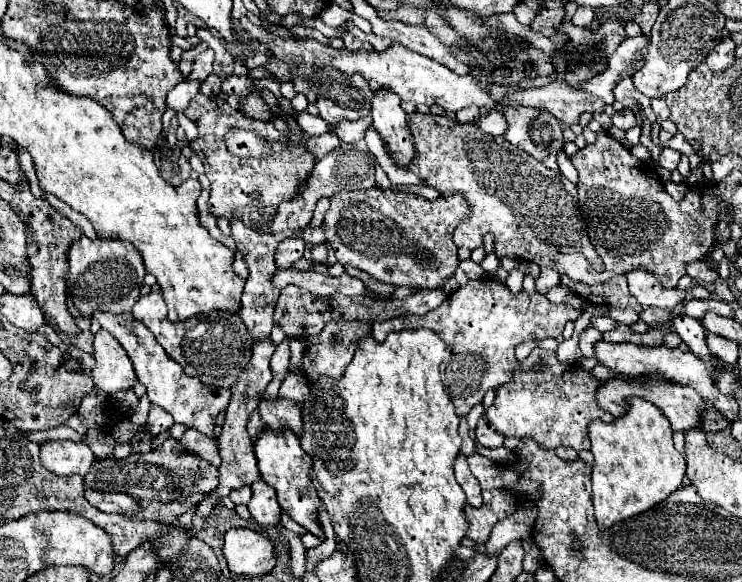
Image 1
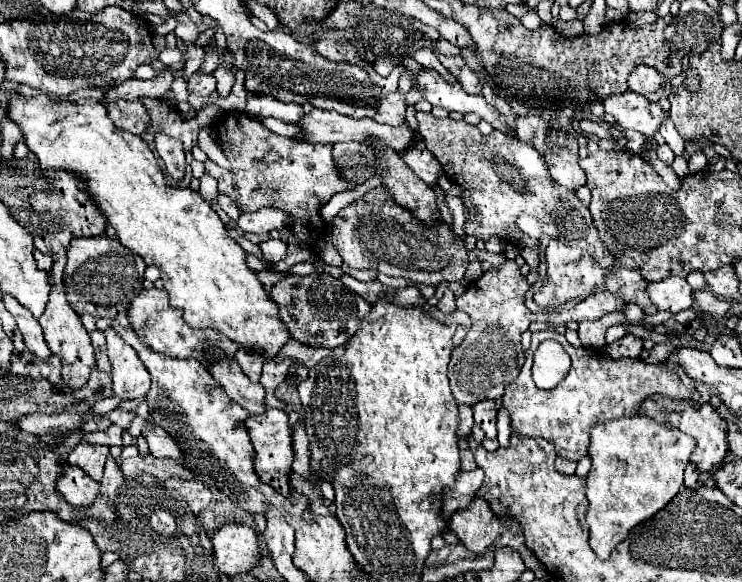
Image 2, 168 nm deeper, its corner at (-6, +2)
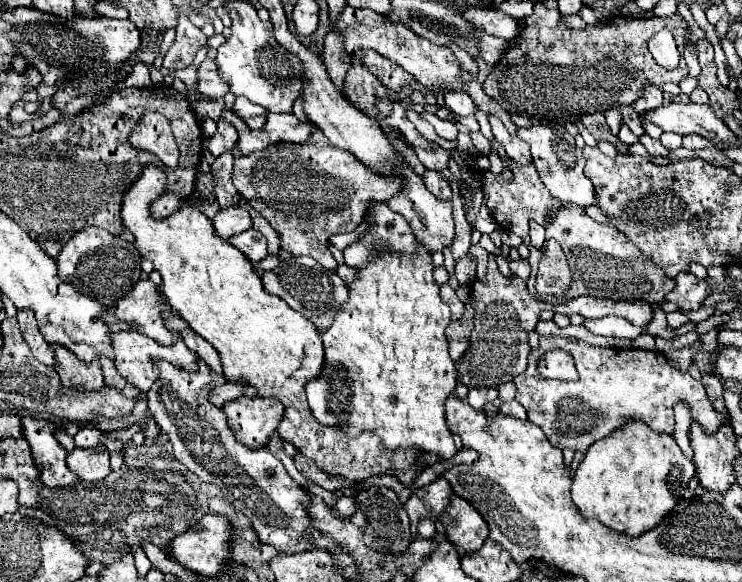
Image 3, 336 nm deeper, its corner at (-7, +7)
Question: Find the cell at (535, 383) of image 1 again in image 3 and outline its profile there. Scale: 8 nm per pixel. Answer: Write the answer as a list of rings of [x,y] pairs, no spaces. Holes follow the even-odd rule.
[[[539,336],[539,348],[531,350],[527,370],[513,382],[517,386],[515,400],[527,410],[527,420],[537,424],[547,440],[561,450],[571,448],[585,452],[593,442],[611,434],[625,418],[637,418],[647,422],[655,432],[673,434],[673,404],[679,400],[689,404],[691,418],[701,422],[705,432],[715,432],[725,424],[725,420],[719,420],[715,414],[703,384],[671,368],[667,358],[657,350],[599,348],[561,336]],[[553,348],[561,348],[573,356],[579,372],[577,380],[545,380],[537,374],[537,358]]]

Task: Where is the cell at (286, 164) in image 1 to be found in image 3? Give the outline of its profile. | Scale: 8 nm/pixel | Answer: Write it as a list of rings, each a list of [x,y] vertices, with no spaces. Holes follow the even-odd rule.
[[[319,129],[311,134],[308,144],[279,142],[265,152],[243,156],[239,150],[233,150],[233,154],[233,184],[239,194],[279,230],[283,236],[281,250],[289,250],[293,256],[311,256],[327,270],[337,270],[339,266],[327,248],[329,236],[355,230],[371,200],[385,202],[403,186],[399,176],[385,178],[373,174],[353,154],[331,146]]]

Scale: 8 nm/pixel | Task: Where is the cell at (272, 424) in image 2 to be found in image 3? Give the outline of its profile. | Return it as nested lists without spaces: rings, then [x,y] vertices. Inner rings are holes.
[[[239,398],[223,406],[235,438],[251,450],[265,448],[283,420],[283,404],[275,398]]]

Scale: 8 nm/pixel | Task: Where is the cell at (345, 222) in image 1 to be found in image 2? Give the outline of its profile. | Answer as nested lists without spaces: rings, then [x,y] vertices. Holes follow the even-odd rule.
[[[376,187],[358,201],[344,207],[342,217],[336,217],[334,225],[328,227],[328,237],[348,267],[374,269],[390,277],[404,277],[424,285],[432,285],[432,281],[435,284],[440,281],[458,281],[463,278],[468,264],[465,244],[452,239],[458,235],[452,233],[446,223],[438,227],[422,227],[420,223],[414,223],[412,215],[404,207],[398,207],[384,187]],[[428,247],[434,247],[430,253],[430,265]],[[442,265],[446,265],[446,269]],[[428,269],[430,273],[436,271],[438,274],[428,274]]]

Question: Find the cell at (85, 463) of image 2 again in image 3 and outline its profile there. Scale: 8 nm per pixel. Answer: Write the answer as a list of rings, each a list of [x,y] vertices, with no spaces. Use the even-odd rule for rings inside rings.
[[[103,444],[95,448],[75,448],[67,454],[67,466],[85,482],[99,482],[109,472],[109,452]]]

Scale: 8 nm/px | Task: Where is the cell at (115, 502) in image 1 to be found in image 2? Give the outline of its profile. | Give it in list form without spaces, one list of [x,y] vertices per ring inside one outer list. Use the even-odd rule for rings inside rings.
[[[66,461],[60,463],[64,473],[58,479],[58,493],[76,507],[88,507],[94,503],[100,483],[94,483],[80,467],[72,467]]]

